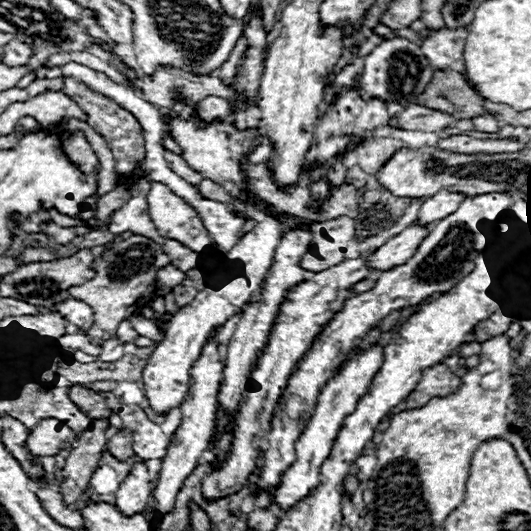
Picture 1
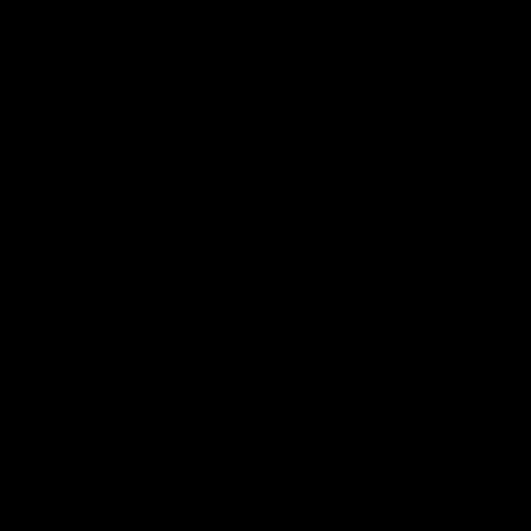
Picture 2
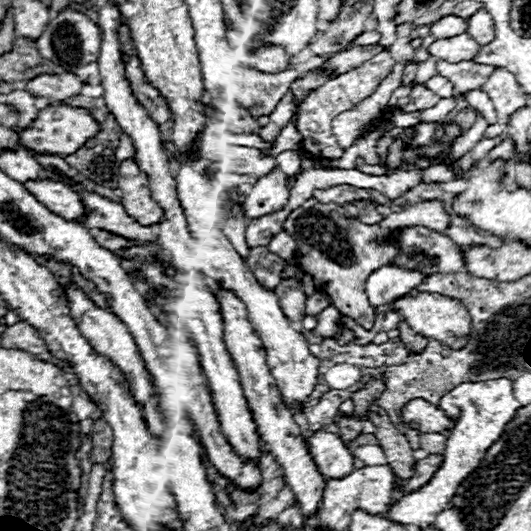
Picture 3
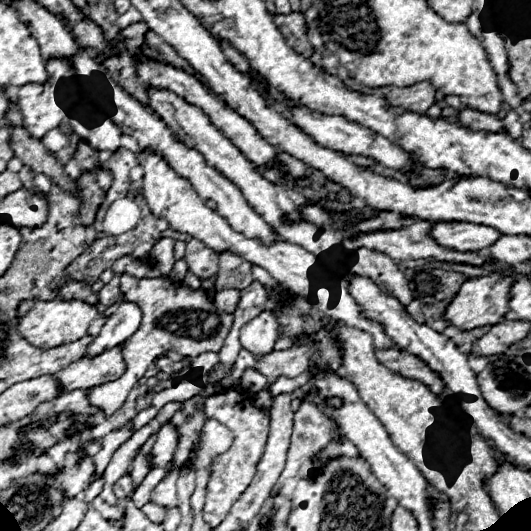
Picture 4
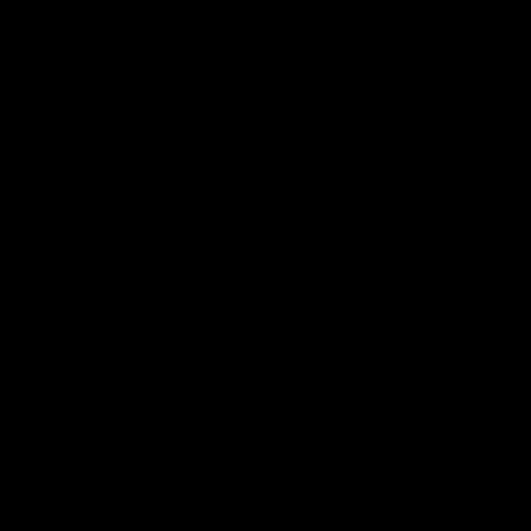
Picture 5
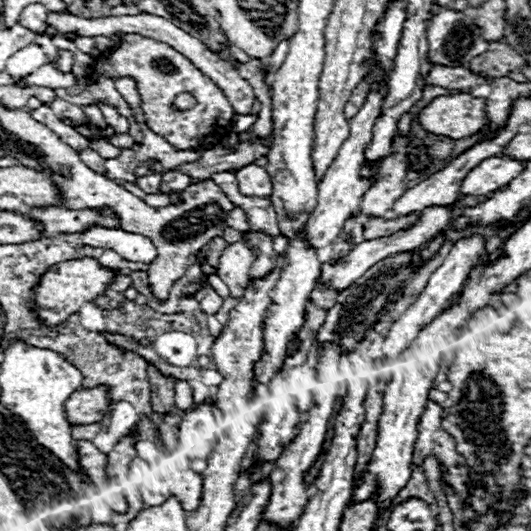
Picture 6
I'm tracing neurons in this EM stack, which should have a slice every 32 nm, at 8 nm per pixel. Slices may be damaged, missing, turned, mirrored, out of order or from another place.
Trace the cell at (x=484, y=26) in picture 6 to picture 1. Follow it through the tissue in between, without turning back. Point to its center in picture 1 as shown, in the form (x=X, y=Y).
(x=446, y=46)

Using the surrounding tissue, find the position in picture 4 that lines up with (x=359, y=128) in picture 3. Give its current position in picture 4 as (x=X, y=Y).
(x=206, y=440)

